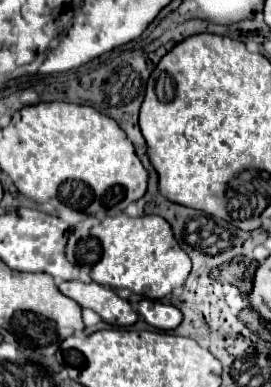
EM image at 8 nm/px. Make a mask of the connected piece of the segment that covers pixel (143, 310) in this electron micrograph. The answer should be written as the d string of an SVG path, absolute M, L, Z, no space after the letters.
M140 300L138 304L138 314L156 330L174 330L182 322L182 314L176 306L162 304L156 300Z

